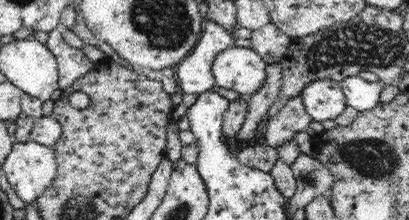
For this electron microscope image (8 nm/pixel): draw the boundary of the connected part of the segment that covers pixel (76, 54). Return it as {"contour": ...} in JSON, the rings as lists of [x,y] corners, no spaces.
{"contour":[[[53,29],[48,32],[49,38],[45,47],[54,54],[58,64],[58,88],[62,91],[69,88],[78,78],[89,72],[93,62],[82,49],[69,46],[63,39],[61,31]]]}

